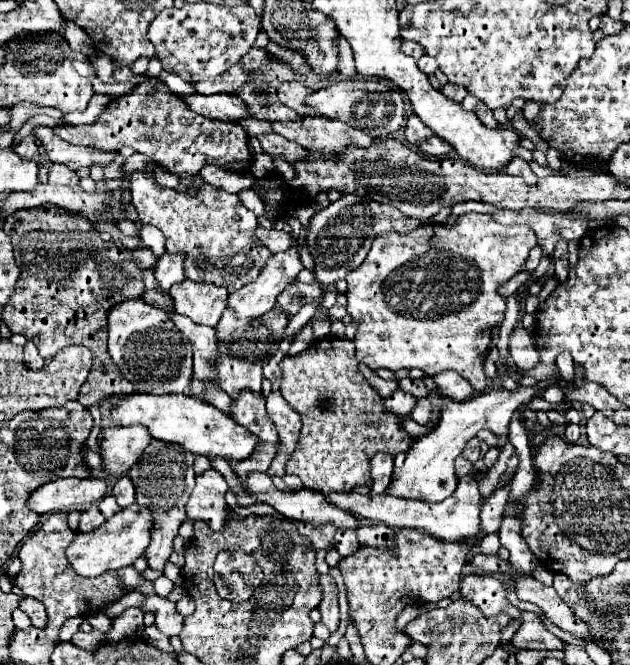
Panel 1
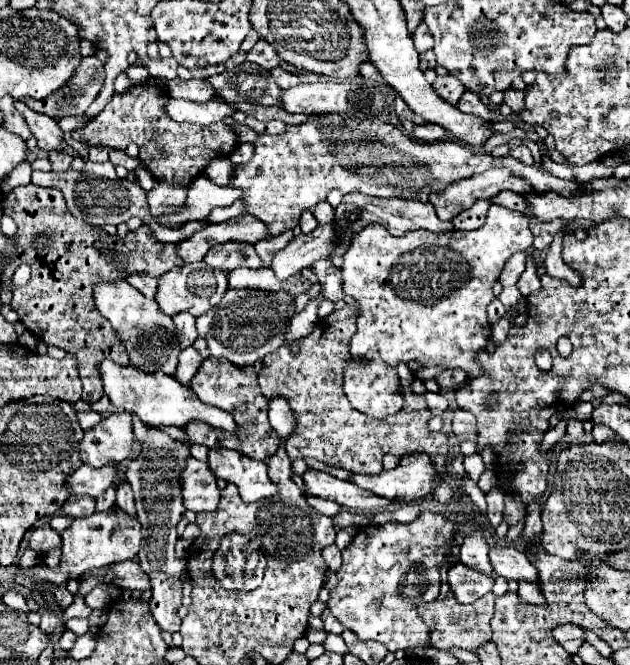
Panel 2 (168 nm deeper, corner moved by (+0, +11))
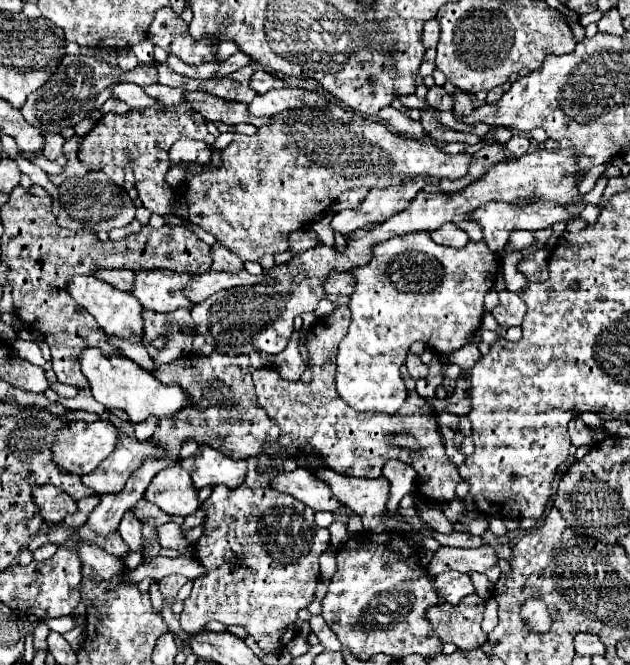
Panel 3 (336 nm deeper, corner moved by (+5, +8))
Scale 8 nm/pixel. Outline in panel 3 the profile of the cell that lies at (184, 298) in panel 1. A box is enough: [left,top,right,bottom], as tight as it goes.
[133,271,195,313]

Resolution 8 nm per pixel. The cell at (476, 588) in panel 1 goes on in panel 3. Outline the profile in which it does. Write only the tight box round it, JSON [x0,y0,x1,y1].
[435,571,475,605]

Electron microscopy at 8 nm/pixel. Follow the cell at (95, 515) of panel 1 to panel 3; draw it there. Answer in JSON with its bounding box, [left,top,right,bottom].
[33,485,77,523]

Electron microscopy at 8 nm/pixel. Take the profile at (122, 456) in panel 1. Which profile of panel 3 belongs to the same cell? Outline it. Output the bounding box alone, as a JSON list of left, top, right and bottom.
[53,421,119,475]

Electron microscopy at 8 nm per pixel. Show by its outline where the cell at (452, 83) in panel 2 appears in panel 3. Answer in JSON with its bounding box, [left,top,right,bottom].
[427,85,453,111]

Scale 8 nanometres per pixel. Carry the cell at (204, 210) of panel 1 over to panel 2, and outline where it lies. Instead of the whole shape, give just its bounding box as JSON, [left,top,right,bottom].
[206,244,260,272]

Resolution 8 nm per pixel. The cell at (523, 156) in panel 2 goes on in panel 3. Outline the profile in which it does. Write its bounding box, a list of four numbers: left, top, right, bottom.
[507,135,530,157]

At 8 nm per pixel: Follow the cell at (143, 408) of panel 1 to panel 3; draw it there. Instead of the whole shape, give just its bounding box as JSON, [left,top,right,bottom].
[81,349,191,423]

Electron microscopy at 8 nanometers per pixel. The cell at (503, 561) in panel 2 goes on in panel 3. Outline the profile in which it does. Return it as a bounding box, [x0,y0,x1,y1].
[427,545,499,577]

